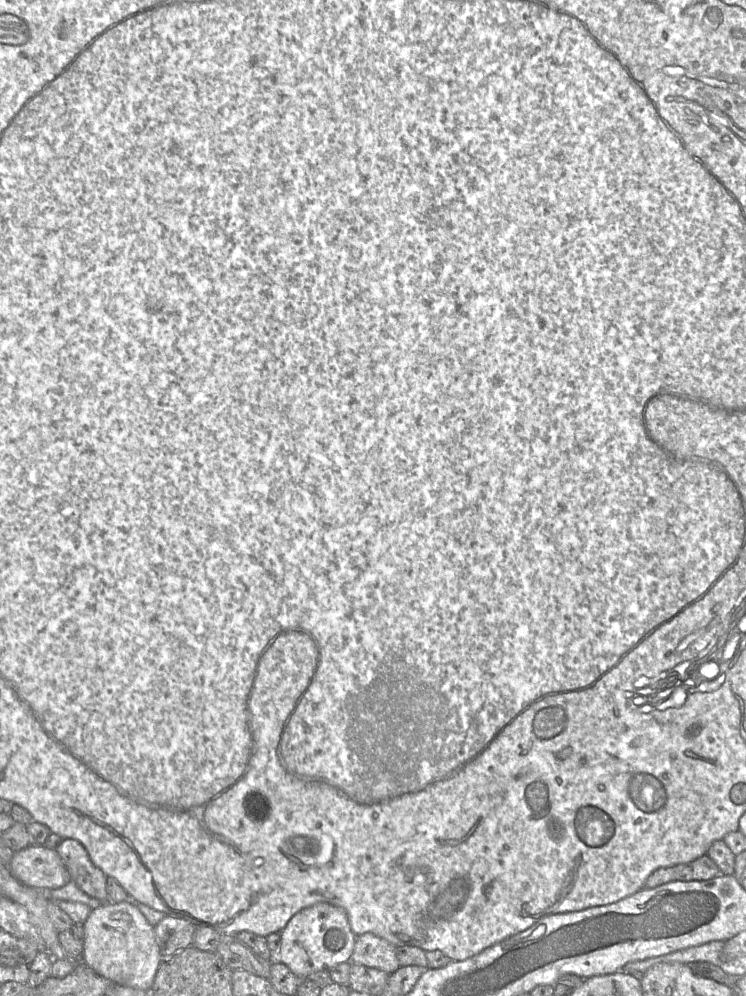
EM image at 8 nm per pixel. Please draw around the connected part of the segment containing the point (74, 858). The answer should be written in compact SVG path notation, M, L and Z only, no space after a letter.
M64 839L55 849L71 880L87 895L107 901L106 876L90 860L84 846L74 839Z

